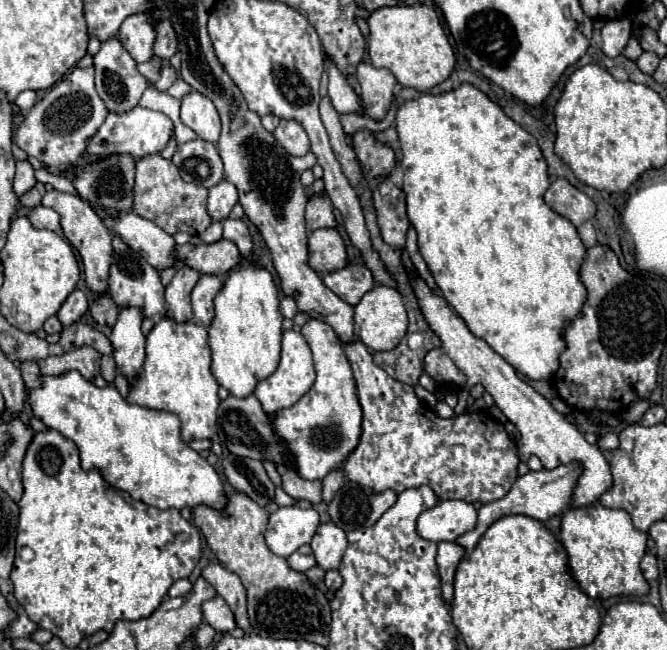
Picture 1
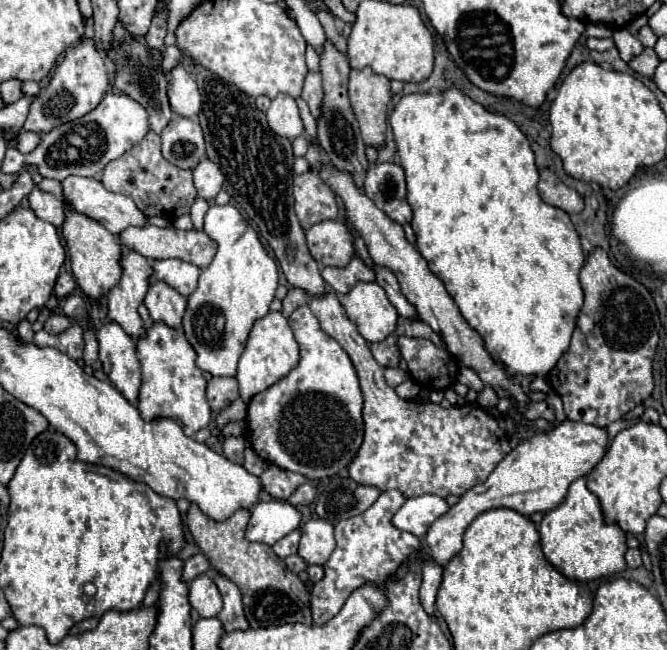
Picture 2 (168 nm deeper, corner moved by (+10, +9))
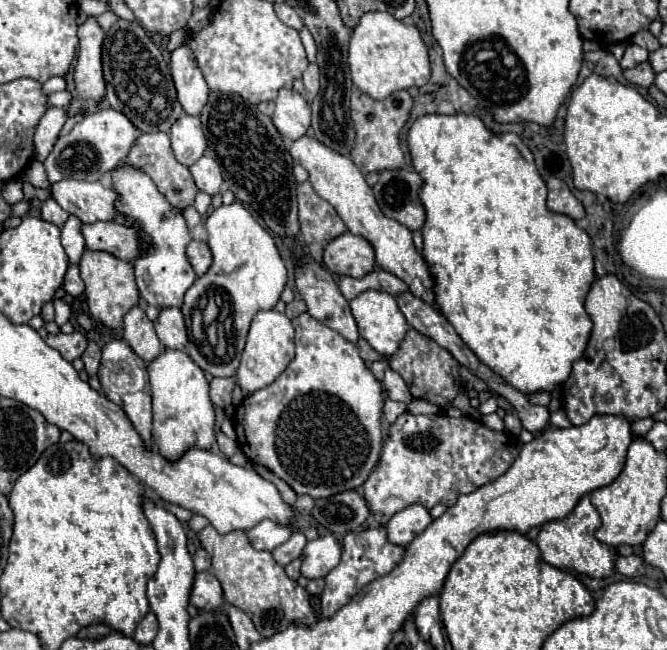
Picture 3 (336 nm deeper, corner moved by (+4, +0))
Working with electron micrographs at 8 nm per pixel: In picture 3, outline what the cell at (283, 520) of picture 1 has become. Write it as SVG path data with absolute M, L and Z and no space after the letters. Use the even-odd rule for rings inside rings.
M262 521L256 527L248 529L246 537L248 537L248 541L250 541L250 545L254 549L272 551L274 547L286 543L290 533L292 533L292 529L288 529L288 527L280 527L280 525L272 523L272 521Z

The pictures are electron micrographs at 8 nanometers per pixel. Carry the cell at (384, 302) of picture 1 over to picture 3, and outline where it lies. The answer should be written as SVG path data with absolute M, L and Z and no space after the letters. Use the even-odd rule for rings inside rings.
M374 289L364 291L350 301L350 309L360 337L364 337L376 353L390 357L400 347L408 323L390 293Z

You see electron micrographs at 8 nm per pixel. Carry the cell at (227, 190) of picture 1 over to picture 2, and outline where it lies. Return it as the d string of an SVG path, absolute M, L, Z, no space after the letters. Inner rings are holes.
M202 160L196 168L194 168L194 184L198 190L198 196L204 200L214 200L216 194L222 190L224 184L224 176L218 170L218 166L210 160Z

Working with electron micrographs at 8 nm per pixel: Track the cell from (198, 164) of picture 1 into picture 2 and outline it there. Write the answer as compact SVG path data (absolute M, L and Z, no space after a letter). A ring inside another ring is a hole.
M174 116L162 132L162 156L186 170L194 170L202 158L206 158L204 134L198 120Z

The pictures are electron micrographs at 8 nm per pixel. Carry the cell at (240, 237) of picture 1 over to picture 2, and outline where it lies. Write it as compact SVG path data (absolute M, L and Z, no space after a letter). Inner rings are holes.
M232 204L210 206L210 210L204 216L204 232L218 242L218 252L210 266L202 270L198 290L188 298L188 310L184 314L184 332L198 354L196 366L202 372L210 372L212 376L236 376L236 366L242 356L242 350L246 348L250 330L260 318L268 314L268 308L274 300L274 292L278 286L278 268L260 244L254 228Z

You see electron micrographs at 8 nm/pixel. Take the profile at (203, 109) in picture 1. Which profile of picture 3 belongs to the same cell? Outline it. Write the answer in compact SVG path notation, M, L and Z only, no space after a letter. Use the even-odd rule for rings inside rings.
M182 43L178 49L172 51L170 73L174 79L182 109L190 115L200 115L202 107L208 101L208 85L196 63L192 49L186 43Z

